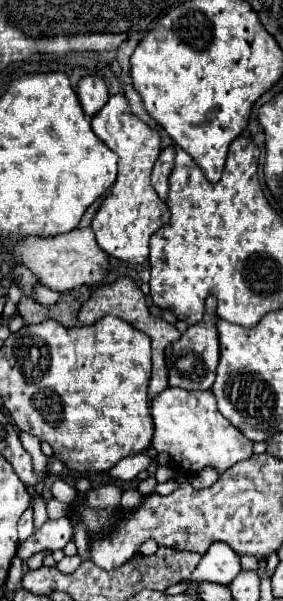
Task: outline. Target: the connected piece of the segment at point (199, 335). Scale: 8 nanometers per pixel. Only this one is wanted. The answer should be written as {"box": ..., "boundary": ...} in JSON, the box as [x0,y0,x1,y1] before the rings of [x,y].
{"box":[165,297,219,389],"boundary":[[[209,297],[205,303],[203,321],[197,325],[189,325],[189,329],[181,335],[179,341],[171,343],[165,349],[167,371],[169,371],[169,387],[181,389],[211,389],[215,381],[215,369],[219,363],[219,335],[217,335],[217,299]]]}

